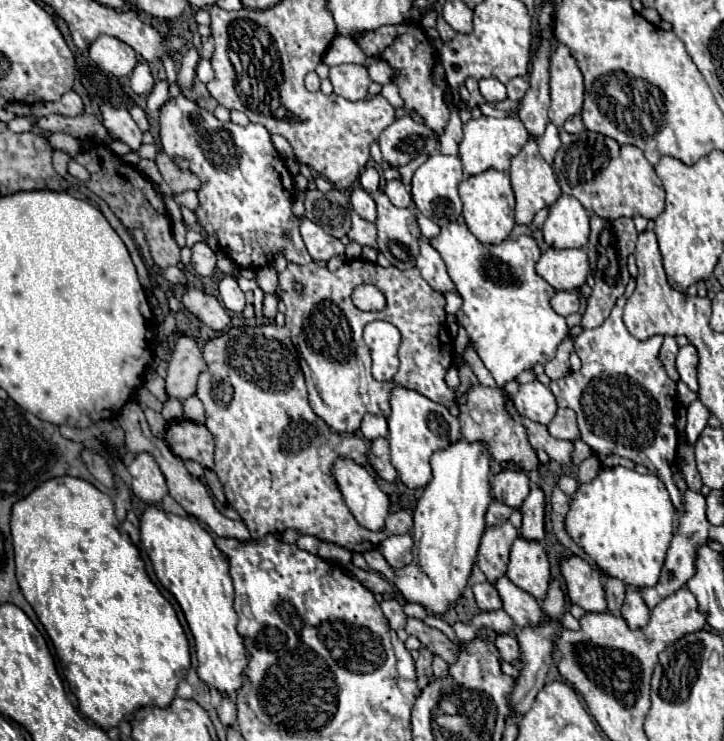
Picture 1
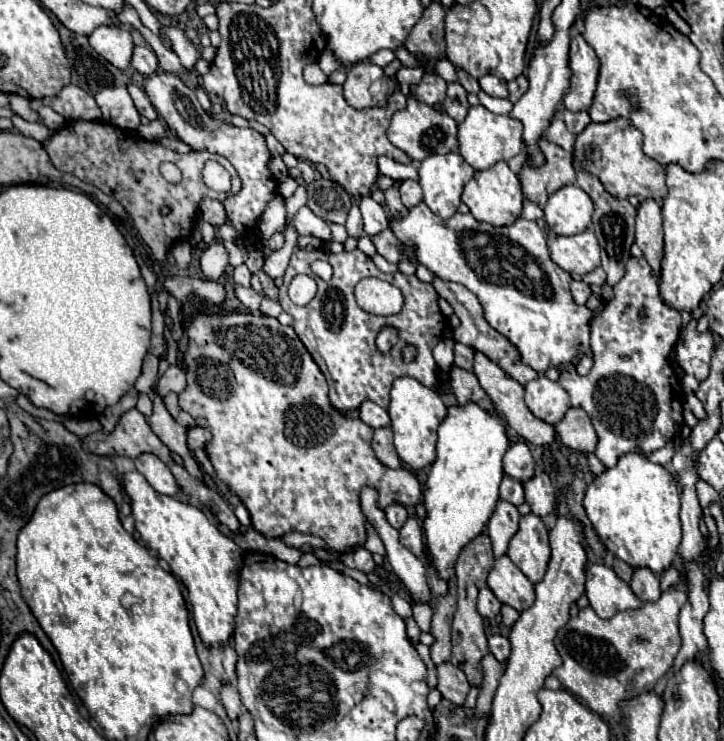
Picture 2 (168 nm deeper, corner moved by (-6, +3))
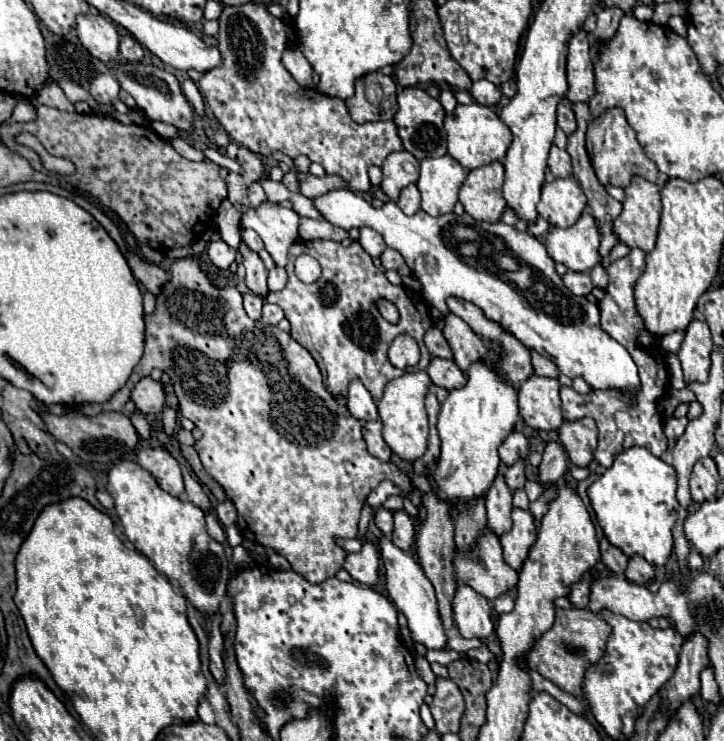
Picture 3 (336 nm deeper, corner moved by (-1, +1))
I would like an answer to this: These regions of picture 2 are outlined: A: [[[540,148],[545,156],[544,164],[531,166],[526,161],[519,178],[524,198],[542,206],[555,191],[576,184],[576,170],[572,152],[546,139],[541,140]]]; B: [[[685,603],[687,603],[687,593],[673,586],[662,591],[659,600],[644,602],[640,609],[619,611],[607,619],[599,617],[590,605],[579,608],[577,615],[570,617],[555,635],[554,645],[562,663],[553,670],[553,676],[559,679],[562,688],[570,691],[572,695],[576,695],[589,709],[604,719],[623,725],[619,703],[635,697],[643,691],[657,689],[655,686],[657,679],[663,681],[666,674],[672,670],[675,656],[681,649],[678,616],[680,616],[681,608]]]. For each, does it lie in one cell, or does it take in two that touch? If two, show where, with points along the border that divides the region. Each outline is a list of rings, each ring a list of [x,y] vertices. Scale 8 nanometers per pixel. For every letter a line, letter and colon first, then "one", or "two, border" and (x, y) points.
A: one
B: one

